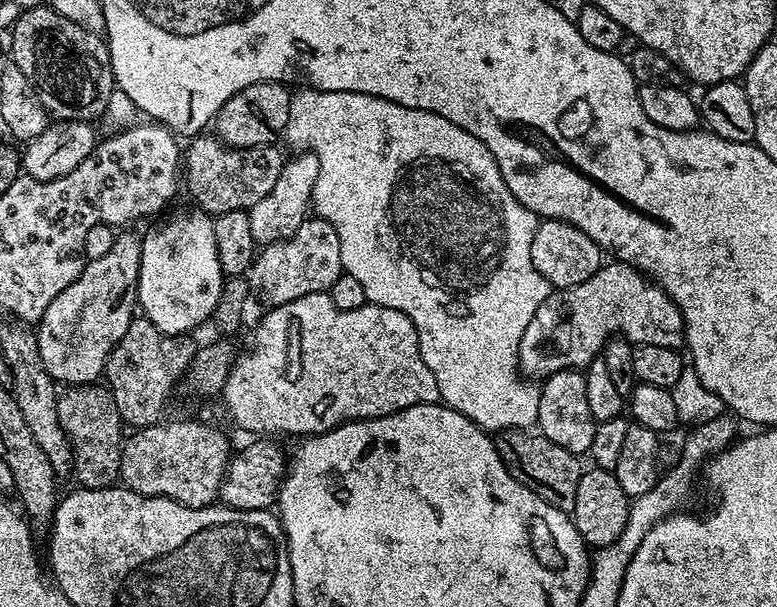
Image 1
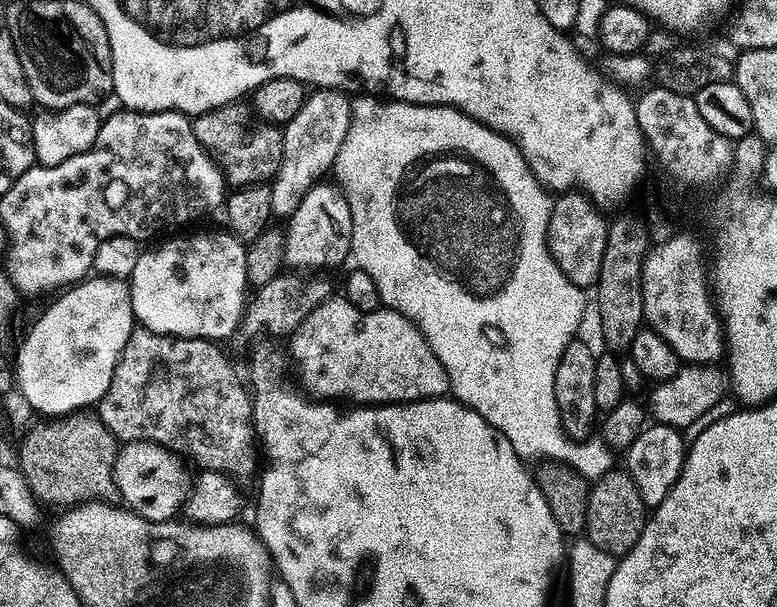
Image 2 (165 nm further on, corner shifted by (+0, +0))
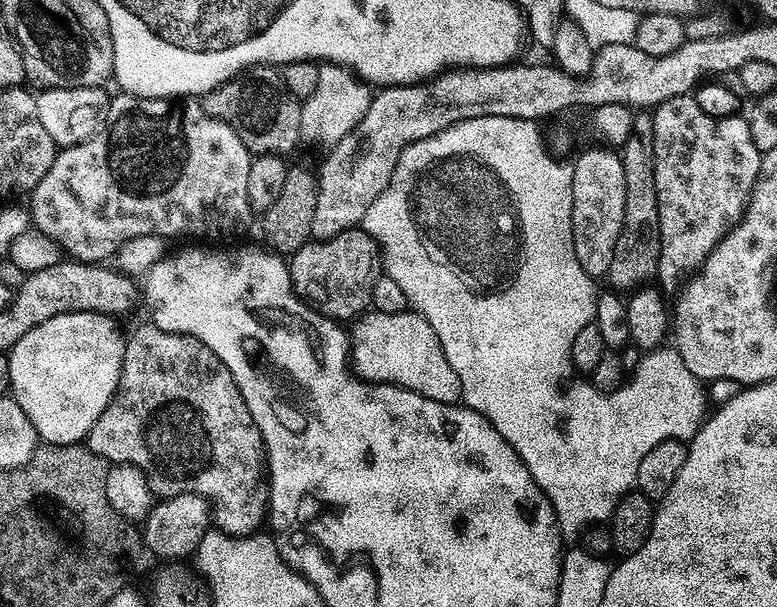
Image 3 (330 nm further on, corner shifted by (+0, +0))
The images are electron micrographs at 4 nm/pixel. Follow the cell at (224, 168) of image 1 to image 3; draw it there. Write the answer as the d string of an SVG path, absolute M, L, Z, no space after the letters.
M258 64L244 69L243 73L232 77L231 80L222 82L214 90L204 93L199 97L202 110L230 126L238 138L248 147L249 152L257 156L282 156L287 157L288 152L296 148L296 143L301 143L300 135L300 106L302 101L286 86L281 69L271 64Z

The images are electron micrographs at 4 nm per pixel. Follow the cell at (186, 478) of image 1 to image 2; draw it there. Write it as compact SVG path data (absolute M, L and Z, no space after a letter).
M135 440L123 445L116 453L114 462L114 478L116 488L120 492L120 500L131 511L138 513L150 522L171 520L181 511L188 497L190 487L190 472L184 469L185 461L175 453L157 444Z

